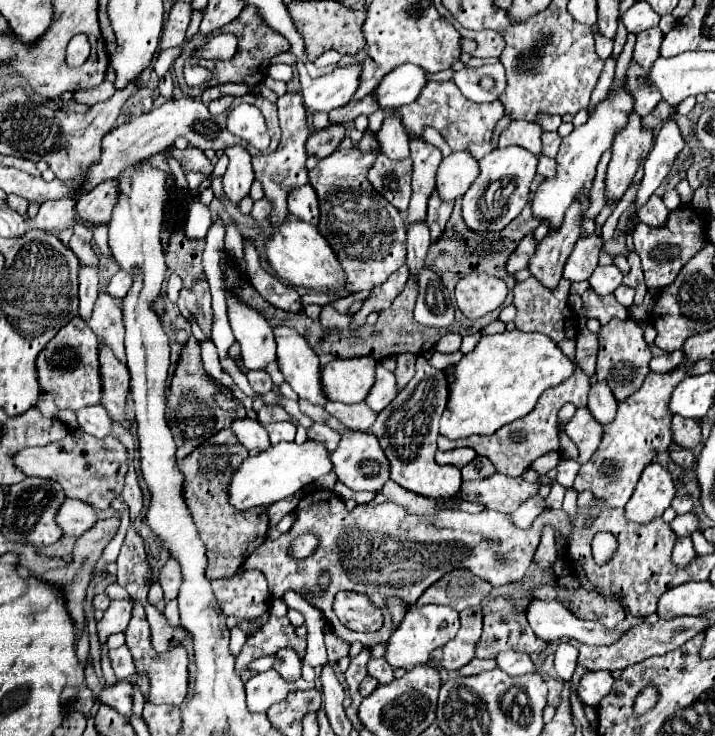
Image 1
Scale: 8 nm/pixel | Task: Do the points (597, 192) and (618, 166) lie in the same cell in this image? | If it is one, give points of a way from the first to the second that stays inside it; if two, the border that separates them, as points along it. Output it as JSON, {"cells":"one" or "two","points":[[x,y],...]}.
{"cells":"two","points":[[605,206],[605,203],[607,203],[607,199],[605,199],[605,177],[607,177],[607,167],[613,155],[611,148]]}

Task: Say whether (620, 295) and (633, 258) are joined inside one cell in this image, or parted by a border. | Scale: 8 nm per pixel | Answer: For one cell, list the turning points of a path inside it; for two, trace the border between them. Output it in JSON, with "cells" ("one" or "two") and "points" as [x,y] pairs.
{"cells":"two","points":[[622,283],[626,286],[635,289],[634,304]]}

